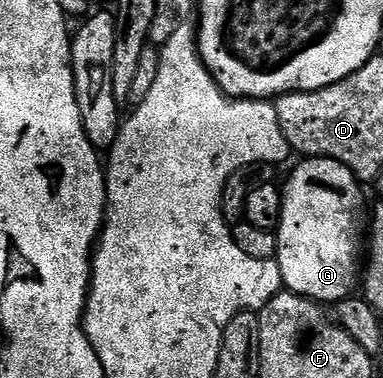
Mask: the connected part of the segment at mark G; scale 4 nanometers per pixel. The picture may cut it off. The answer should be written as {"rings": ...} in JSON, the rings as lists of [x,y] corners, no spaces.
{"rings":[[[311,156],[301,163],[284,183],[284,210],[276,229],[276,259],[283,285],[289,291],[330,306],[351,295],[354,283],[357,285],[360,280],[358,239],[362,236],[363,185],[339,160]]]}

